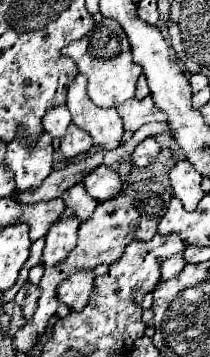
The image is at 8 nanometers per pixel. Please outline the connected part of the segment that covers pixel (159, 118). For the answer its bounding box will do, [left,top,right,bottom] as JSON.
[116,96,166,132]

